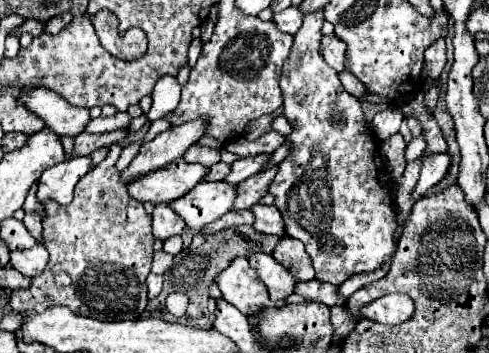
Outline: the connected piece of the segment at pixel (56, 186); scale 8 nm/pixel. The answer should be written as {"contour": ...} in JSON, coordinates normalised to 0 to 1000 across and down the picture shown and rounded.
{"contour":[[[184,442],[147,448],[123,465],[110,465],[86,487],[78,504],[78,538],[74,561],[82,572],[90,567],[115,567],[119,578],[139,578],[147,567],[147,544],[155,516],[184,482]]]}

